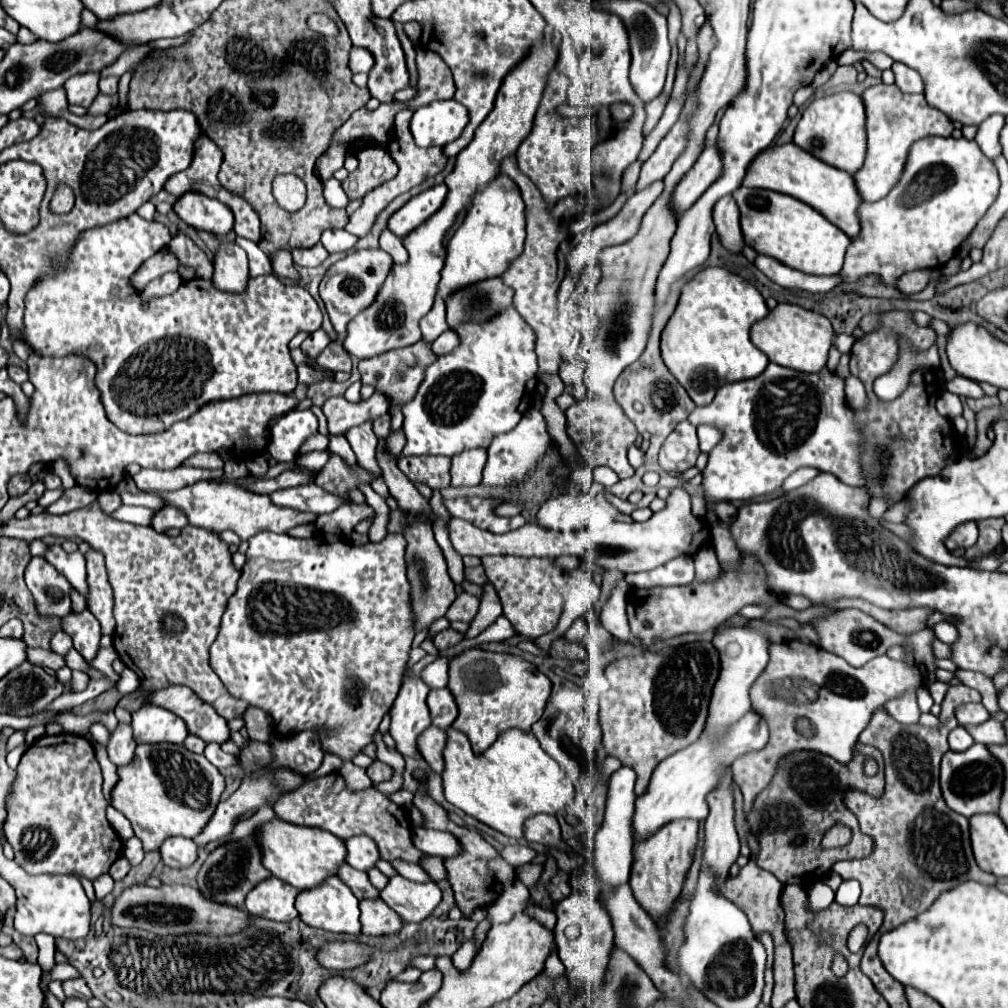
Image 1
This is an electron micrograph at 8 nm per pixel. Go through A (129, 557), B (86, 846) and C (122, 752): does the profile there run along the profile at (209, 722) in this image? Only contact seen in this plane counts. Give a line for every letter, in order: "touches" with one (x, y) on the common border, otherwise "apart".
A: touches (193, 693)
B: apart
C: apart

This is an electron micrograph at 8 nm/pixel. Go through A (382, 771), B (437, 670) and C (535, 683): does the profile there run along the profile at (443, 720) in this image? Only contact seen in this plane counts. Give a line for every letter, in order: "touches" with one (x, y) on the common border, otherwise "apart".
A: apart
B: touches (437, 687)
C: touches (454, 702)

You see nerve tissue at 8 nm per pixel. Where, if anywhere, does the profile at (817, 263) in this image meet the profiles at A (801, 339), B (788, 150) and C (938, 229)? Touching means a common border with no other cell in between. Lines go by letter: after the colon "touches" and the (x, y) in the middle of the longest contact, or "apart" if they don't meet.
A: apart
B: touches (804, 202)
C: touches (844, 257)

